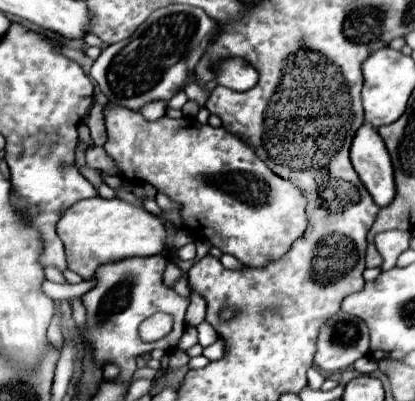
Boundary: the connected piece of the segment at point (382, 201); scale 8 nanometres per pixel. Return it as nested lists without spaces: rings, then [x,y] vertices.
[[[363,124],[351,144],[351,164],[371,194],[373,202],[383,208],[395,196],[393,166],[385,142],[371,124]]]

